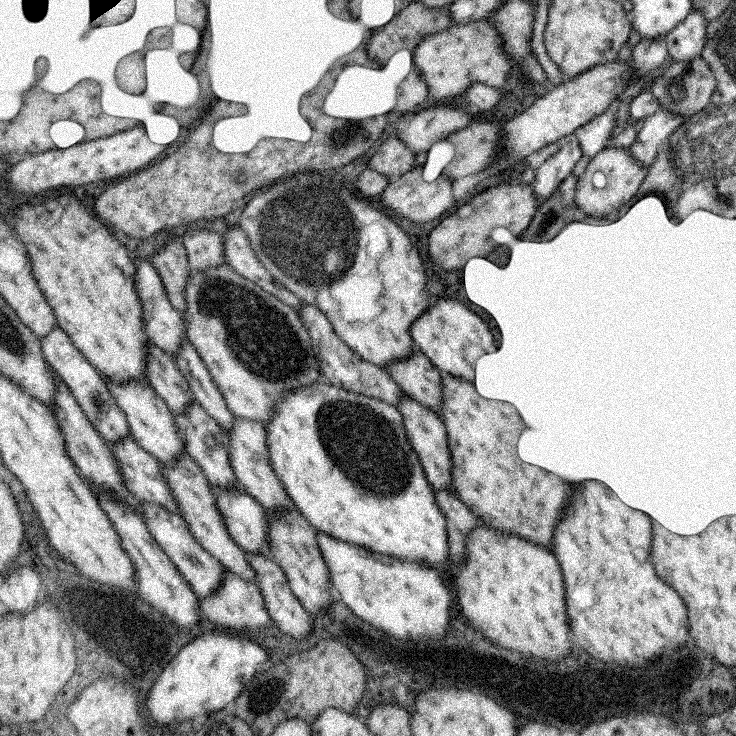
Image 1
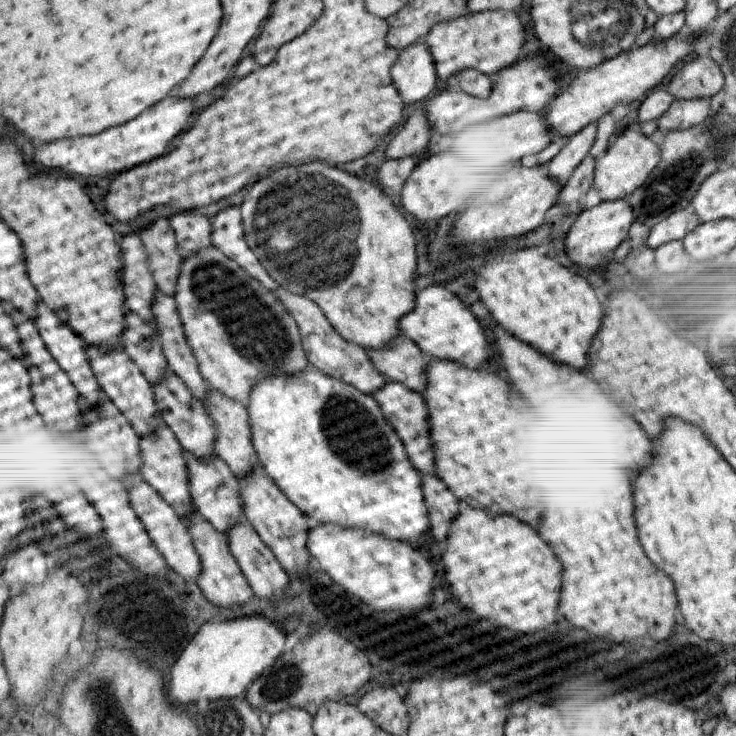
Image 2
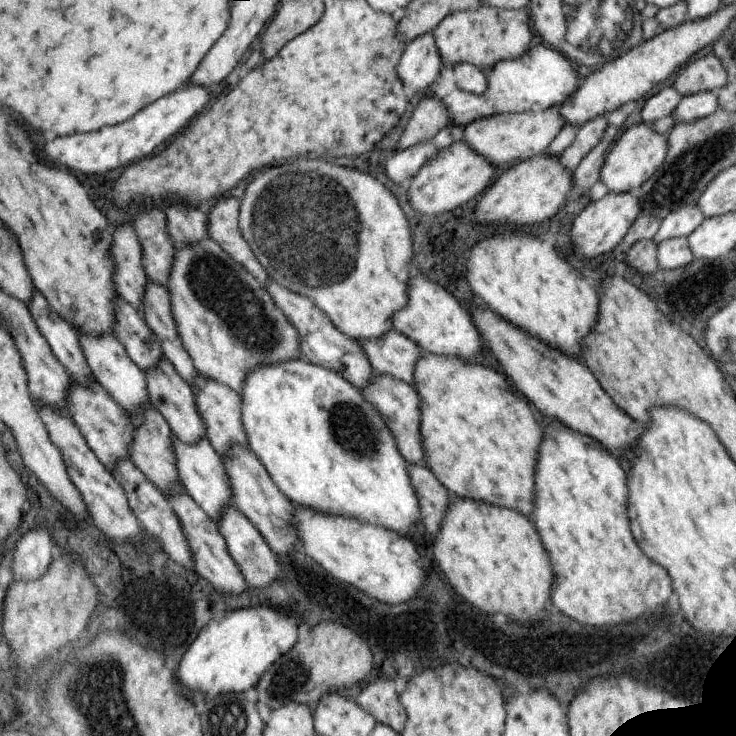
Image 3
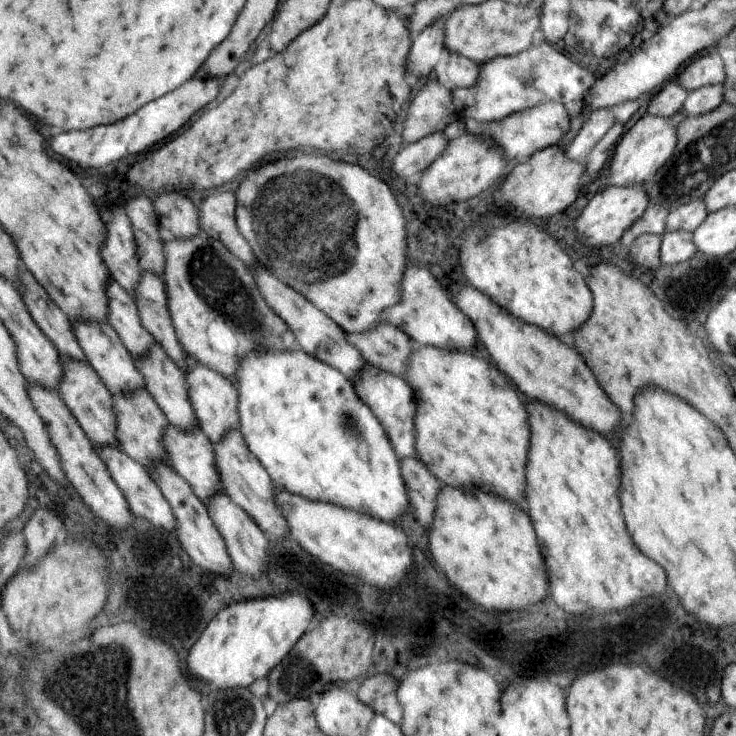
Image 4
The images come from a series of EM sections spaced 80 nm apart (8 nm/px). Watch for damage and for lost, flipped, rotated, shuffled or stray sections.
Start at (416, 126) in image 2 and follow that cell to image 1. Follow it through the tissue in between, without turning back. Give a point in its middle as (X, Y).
(395, 158)

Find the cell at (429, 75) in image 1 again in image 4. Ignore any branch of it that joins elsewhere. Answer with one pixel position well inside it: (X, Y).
(496, 29)

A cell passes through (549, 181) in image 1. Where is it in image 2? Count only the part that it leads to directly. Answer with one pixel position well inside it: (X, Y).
(579, 145)

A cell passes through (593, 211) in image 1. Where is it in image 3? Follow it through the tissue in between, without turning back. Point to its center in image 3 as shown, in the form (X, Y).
(640, 151)

